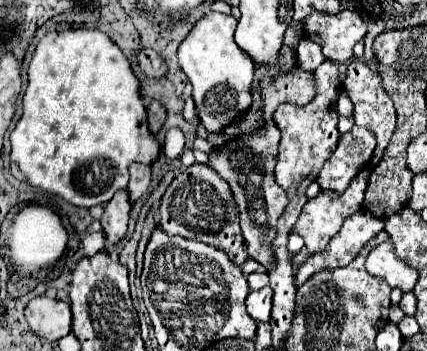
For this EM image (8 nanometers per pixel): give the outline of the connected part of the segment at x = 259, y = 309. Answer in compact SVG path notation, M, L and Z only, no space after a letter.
M264 287L260 291L250 291L246 299L248 313L256 321L270 321L270 309L272 309L272 289Z

